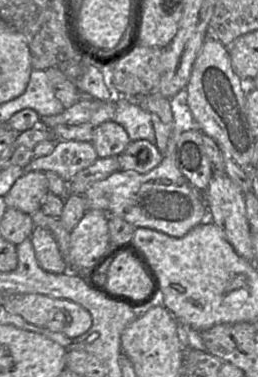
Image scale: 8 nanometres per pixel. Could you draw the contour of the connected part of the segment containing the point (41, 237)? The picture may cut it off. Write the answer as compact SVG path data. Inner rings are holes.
M35 226L30 235L30 239L36 259L42 269L54 274L69 271L55 238L48 230Z

